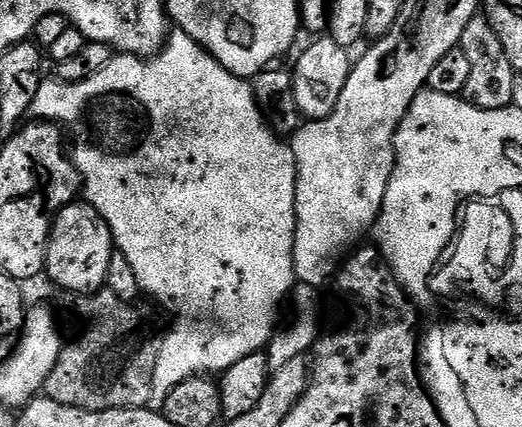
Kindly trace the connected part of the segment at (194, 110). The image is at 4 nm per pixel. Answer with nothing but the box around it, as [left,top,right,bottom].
[56,31,297,411]

